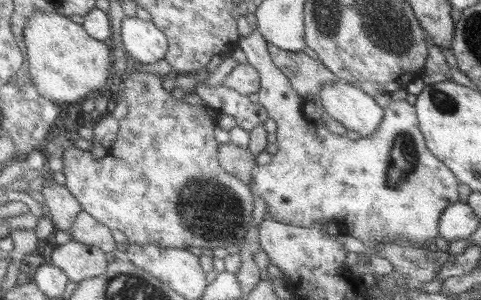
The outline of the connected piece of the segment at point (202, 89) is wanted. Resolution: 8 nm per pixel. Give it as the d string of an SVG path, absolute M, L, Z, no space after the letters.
M204 81L198 82L196 93L208 105L211 111L228 114L236 118L238 126L250 132L258 129L264 122L271 120L268 110L262 104L252 102L250 96L232 90L228 86L210 86Z

